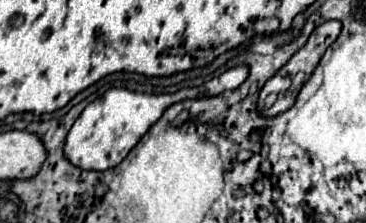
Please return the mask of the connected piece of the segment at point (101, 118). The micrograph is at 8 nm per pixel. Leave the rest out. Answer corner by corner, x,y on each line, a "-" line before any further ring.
237,65
223,75
203,83
201,87
187,87
175,93
161,93
161,95
147,95
147,93
135,93
129,89
109,89
105,95
89,103
83,113
77,117
73,123
67,139
65,139
65,157
69,163
81,169
91,169
91,171
105,171
115,165
119,165
129,151
137,145
137,141
147,133
147,129
163,115
167,107
173,103
185,101
185,99
195,99
201,95
219,95
223,91
233,91
237,89
249,75
247,65

